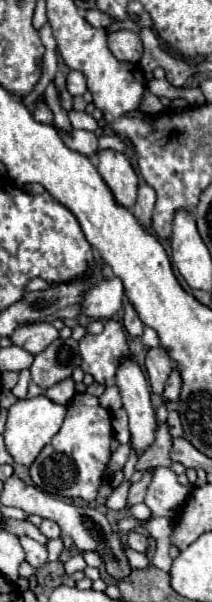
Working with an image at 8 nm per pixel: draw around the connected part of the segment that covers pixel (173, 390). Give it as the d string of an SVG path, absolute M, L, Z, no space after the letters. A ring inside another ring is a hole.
M173 368L171 376L169 376L169 382L165 386L165 392L163 392L163 400L171 402L171 400L177 400L179 398L179 390L181 390L181 374L177 368Z

